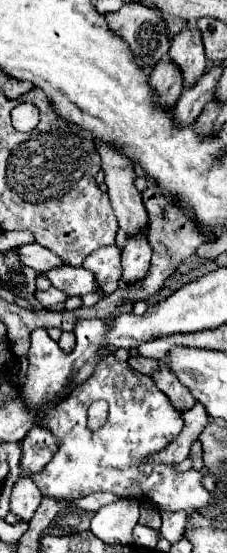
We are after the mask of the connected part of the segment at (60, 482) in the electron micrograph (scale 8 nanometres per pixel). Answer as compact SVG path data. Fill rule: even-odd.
M115 356L105 358L97 366L93 378L77 386L67 396L67 400L61 400L55 408L45 410L43 420L39 424L49 428L61 442L53 460L41 472L33 474L33 482L39 486L43 496L75 500L81 496L89 496L93 492L111 492L119 498L135 498L141 502L149 502L159 510L169 510L169 512L179 512L179 510L193 512L211 502L211 494L201 484L205 476L201 470L191 468L187 472L179 472L175 464L157 464L149 460L149 456L165 450L165 446L169 446L169 442L173 442L181 434L185 422L181 418L181 412L177 412L175 406L171 406L167 394L163 394L149 376L133 370L127 362L119 362ZM95 400L105 400L109 404L109 420L103 428L93 432L87 428L87 408Z

